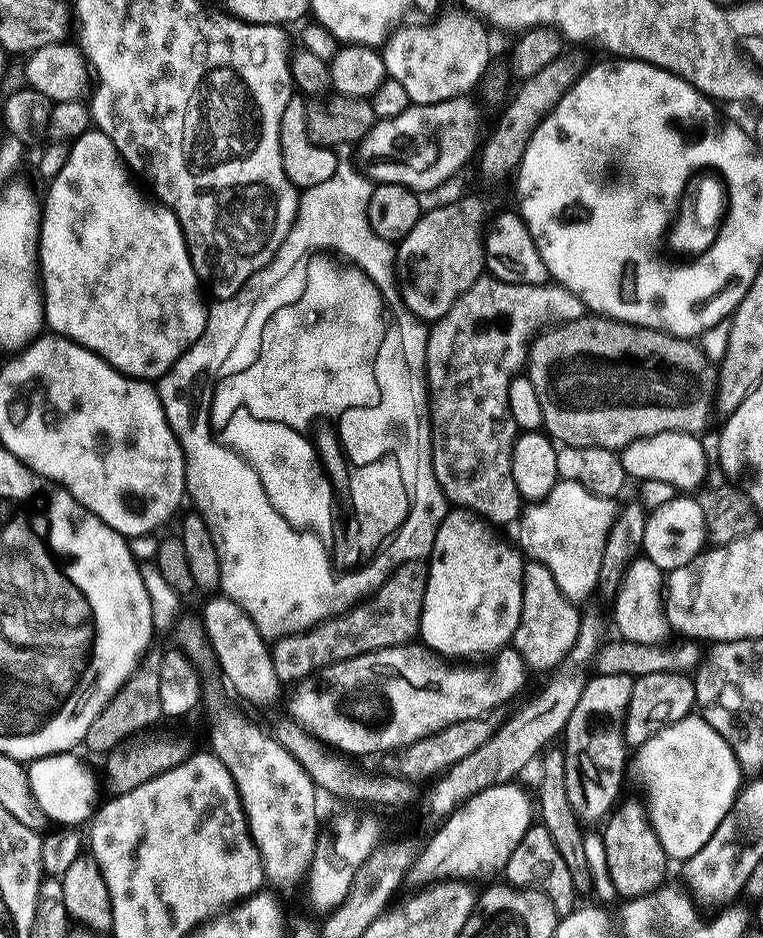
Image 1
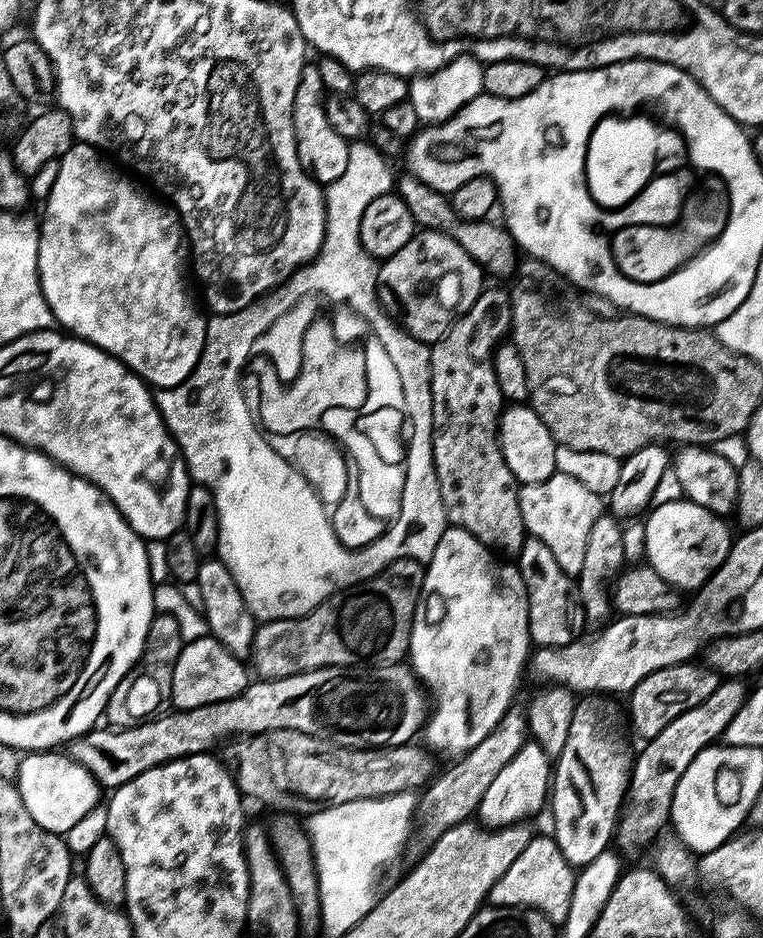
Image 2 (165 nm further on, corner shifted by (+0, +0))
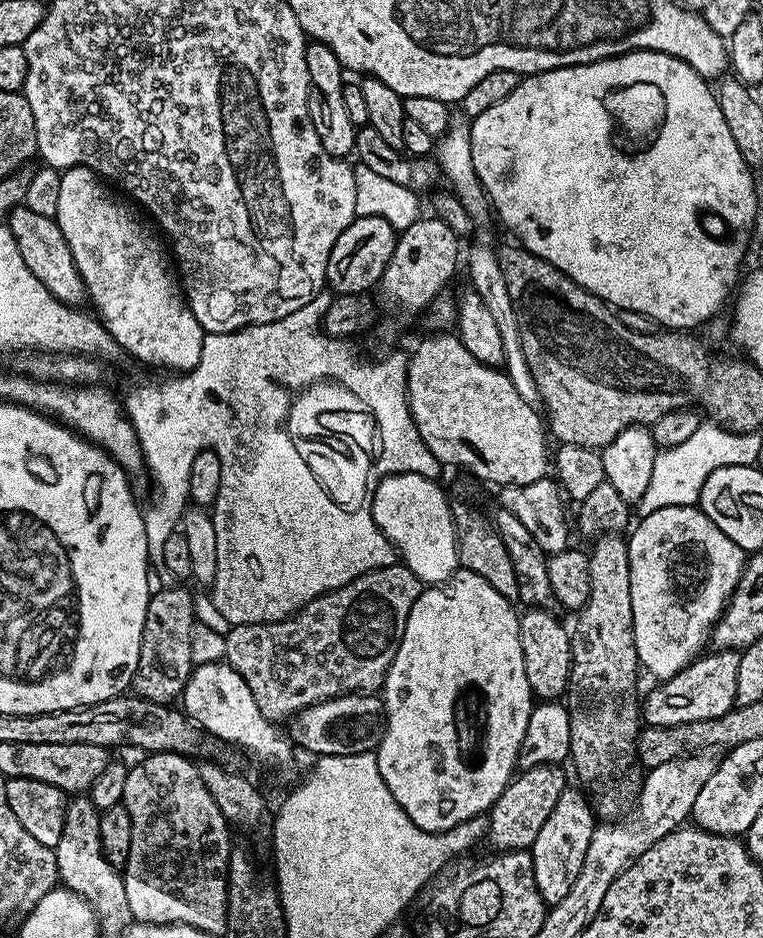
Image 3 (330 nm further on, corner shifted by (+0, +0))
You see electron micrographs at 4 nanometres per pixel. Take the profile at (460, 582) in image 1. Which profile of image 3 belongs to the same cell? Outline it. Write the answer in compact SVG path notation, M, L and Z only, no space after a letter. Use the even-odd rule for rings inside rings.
M467 570L453 573L448 592L440 586L428 586L421 591L410 610L410 618L406 622L406 630L402 634L402 642L394 654L394 662L388 667L382 689L382 716L384 719L384 737L375 749L378 770L398 806L406 810L410 822L427 832L445 832L476 816L485 815L498 802L502 790L514 778L520 758L522 738L526 738L526 726L530 722L530 714L534 707L534 697L530 690L530 682L526 682L526 666L522 662L522 642L518 642L518 622L520 621L513 601L502 598L486 578Z

